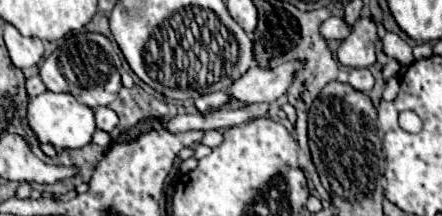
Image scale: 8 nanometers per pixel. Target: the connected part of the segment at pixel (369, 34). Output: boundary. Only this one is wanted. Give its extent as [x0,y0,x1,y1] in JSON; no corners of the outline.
[339,18,375,68]

